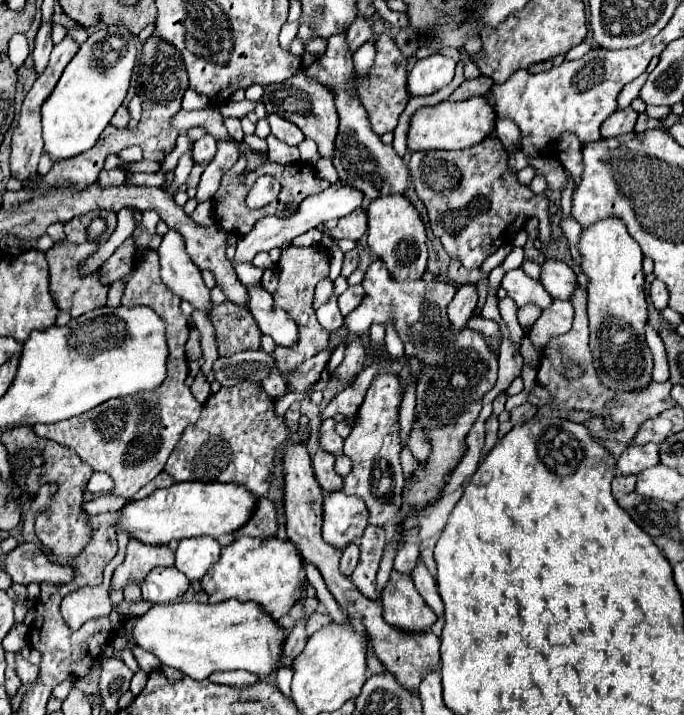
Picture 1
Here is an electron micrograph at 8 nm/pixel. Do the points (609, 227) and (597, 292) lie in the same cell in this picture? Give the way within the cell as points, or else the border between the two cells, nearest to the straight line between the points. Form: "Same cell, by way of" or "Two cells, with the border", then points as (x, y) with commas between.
Same cell, by way of (605, 260)

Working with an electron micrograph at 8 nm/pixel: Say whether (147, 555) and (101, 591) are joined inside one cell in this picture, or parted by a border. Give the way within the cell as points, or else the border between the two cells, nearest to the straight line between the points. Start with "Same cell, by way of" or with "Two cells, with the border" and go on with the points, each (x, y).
Two cells, with the border (110, 587), (113, 573), (116, 571), (116, 568), (120, 566), (120, 564), (122, 564), (122, 562), (124, 562), (125, 560), (129, 539)

